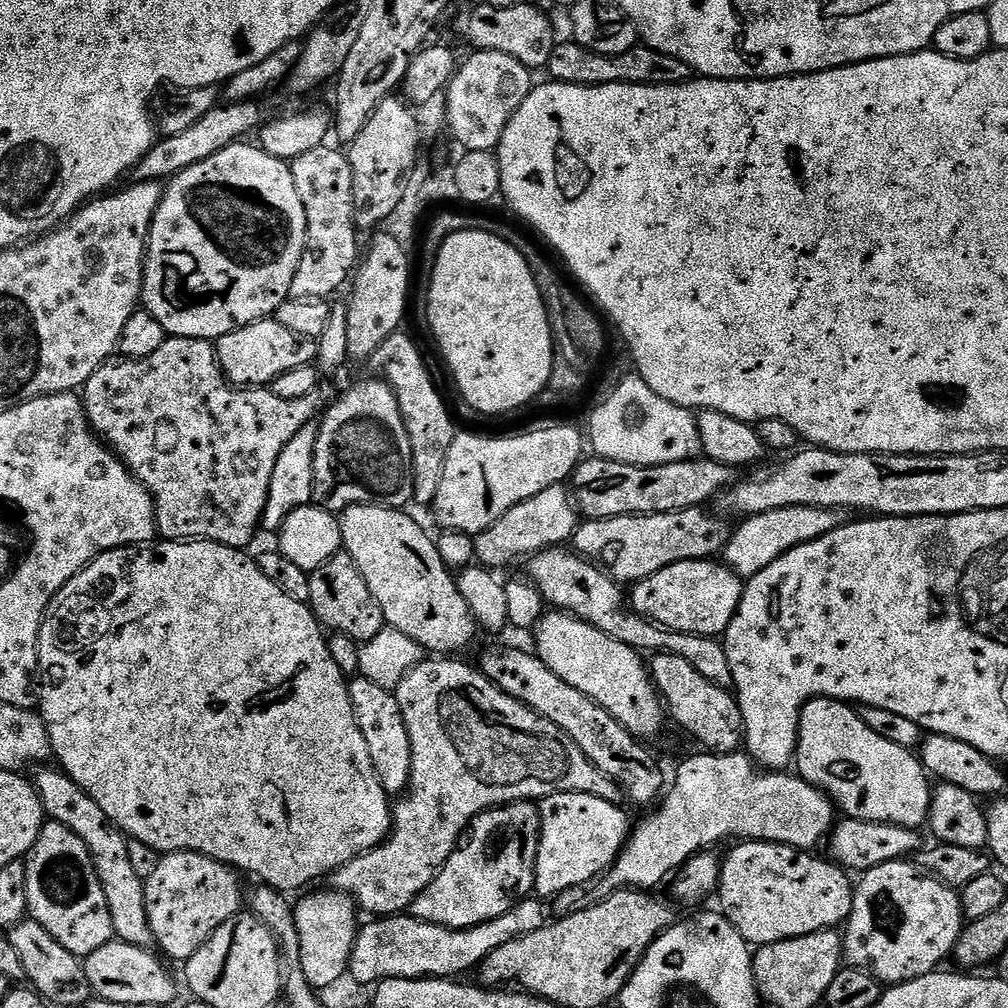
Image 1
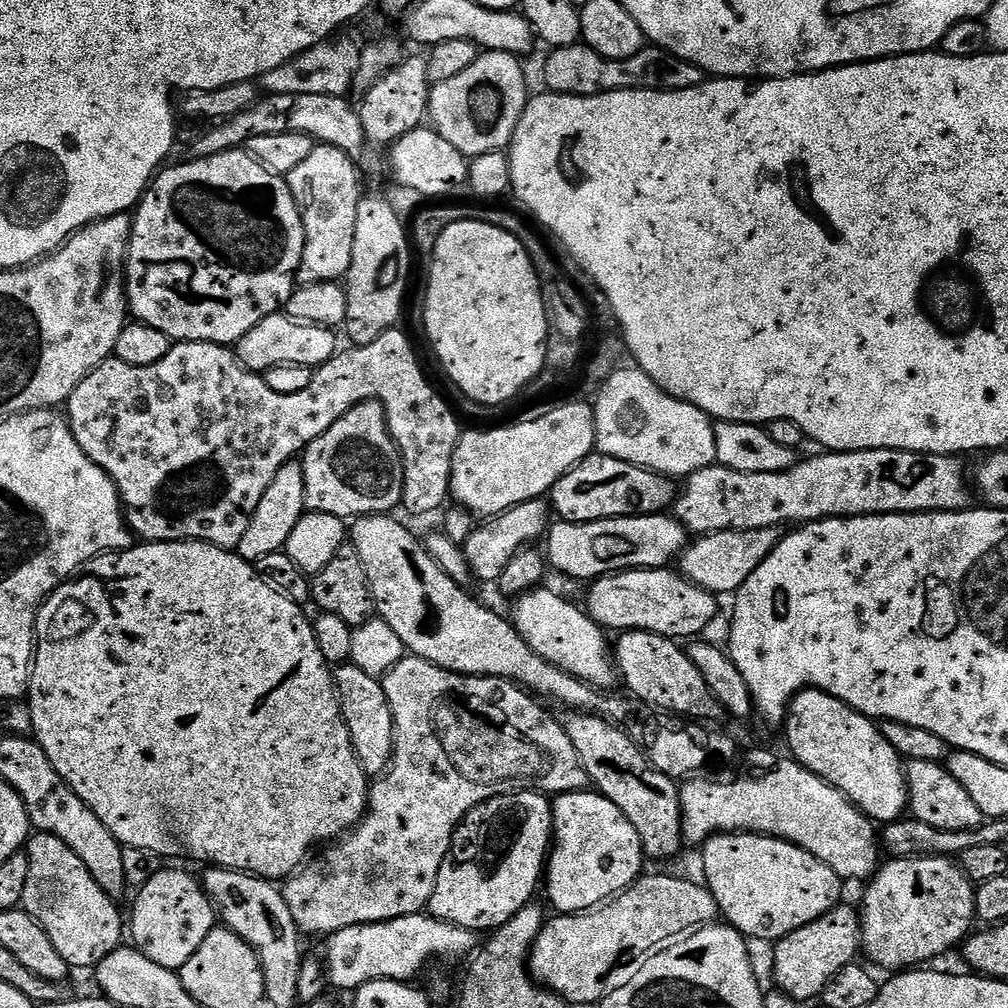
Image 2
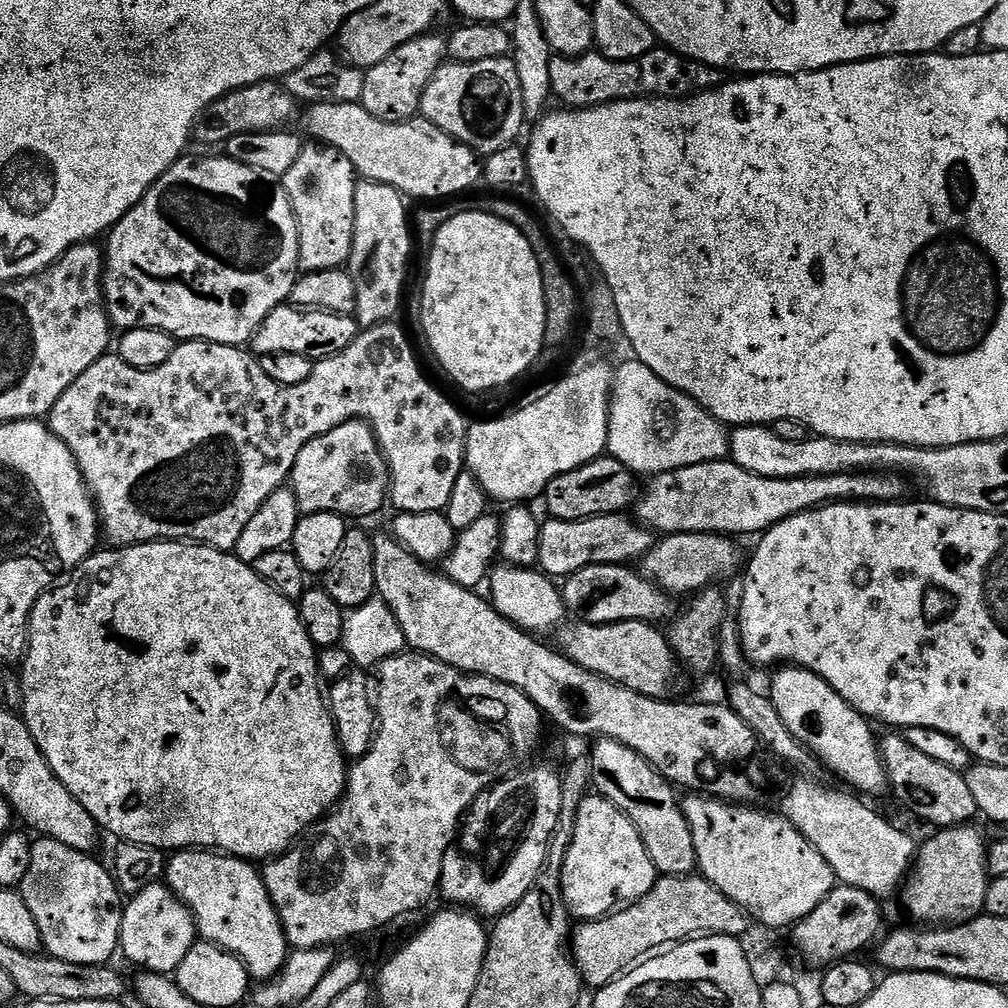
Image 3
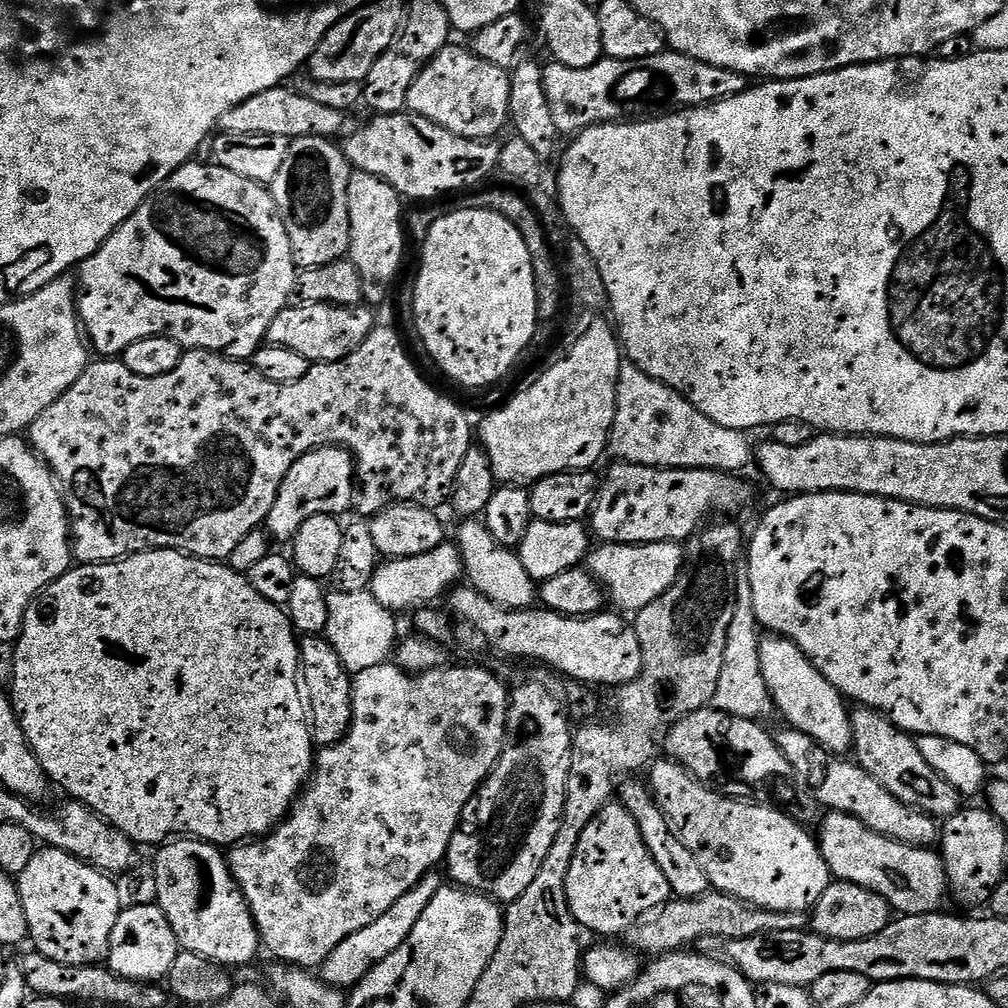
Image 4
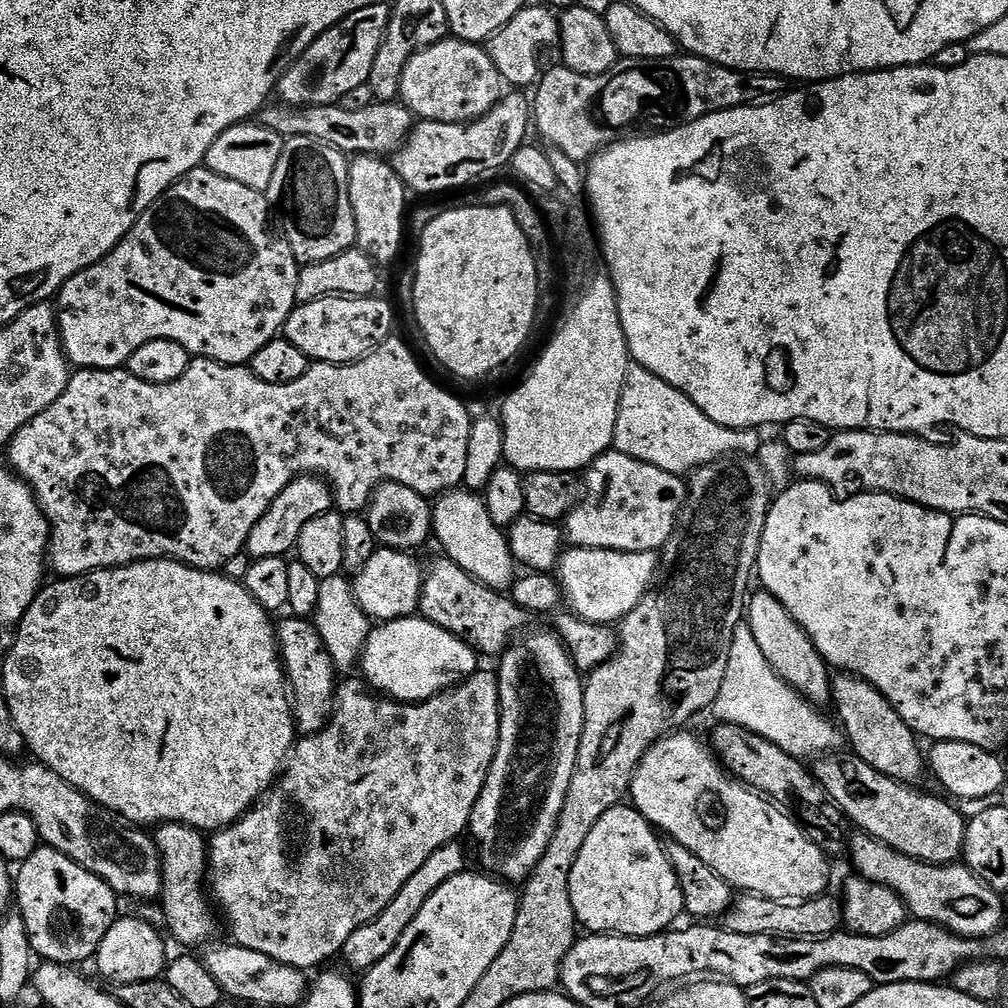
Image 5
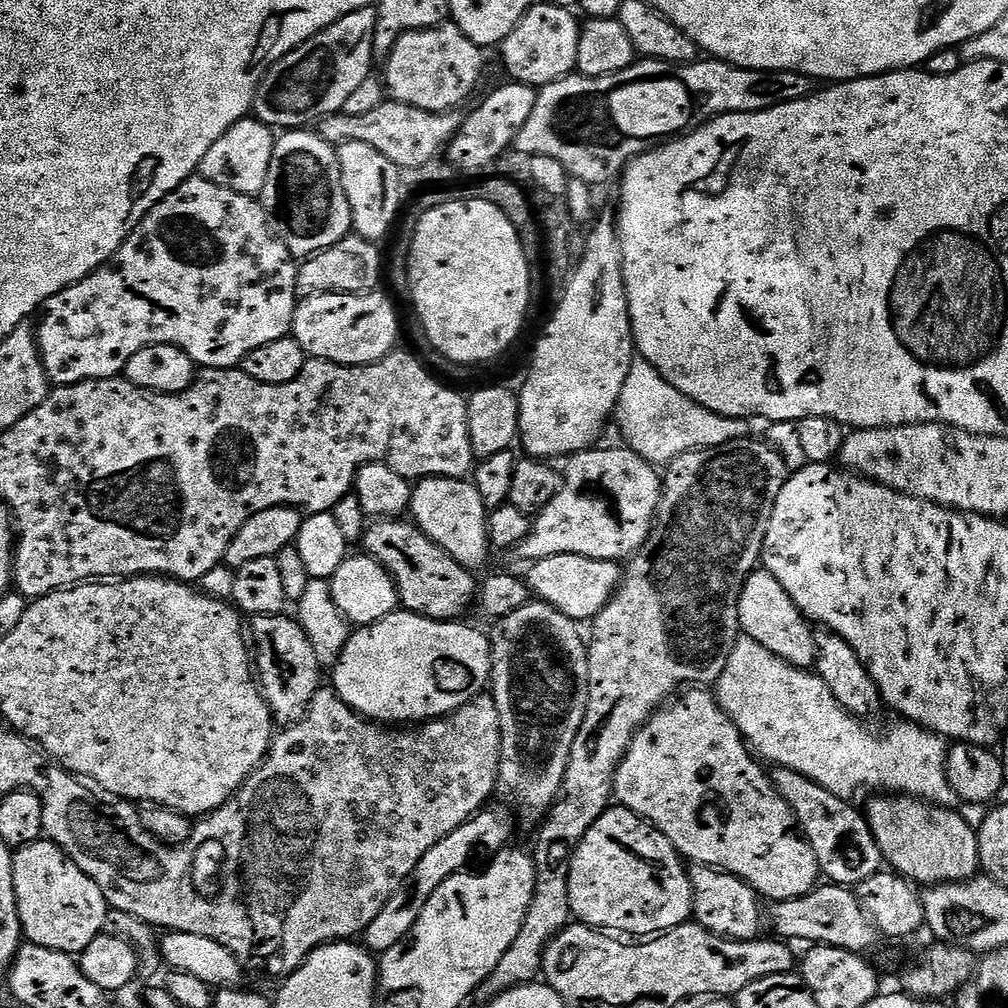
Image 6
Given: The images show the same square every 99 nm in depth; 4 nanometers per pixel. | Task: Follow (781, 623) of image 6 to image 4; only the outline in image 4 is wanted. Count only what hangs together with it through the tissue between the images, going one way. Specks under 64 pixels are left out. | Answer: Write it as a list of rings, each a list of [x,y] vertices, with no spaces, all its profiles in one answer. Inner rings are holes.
[[[765,635],[760,642],[760,665],[773,705],[791,727],[802,730],[802,734],[837,754],[847,753],[853,747],[852,718],[845,697],[830,686],[828,677],[815,668],[796,643],[784,636]]]

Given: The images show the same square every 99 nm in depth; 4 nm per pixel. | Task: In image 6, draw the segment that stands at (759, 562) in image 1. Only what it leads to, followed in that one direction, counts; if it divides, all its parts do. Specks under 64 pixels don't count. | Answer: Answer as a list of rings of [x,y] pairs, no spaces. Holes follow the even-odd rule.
[[[554,554],[535,561],[529,568],[532,568],[526,575],[529,593],[577,622],[596,619],[616,592],[622,575],[621,565],[617,561],[582,558],[582,554]]]

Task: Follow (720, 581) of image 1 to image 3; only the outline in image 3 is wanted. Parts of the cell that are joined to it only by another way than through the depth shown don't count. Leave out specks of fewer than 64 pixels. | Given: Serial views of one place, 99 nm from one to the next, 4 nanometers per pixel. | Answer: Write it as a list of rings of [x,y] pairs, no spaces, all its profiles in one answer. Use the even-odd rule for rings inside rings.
[[[599,564],[586,566],[567,577],[562,584],[562,595],[565,609],[572,612],[577,621],[585,624],[617,624],[618,622],[634,622],[647,620],[649,622],[667,621],[673,615],[674,609],[669,593],[656,587],[651,580],[631,572],[631,567],[623,564]]]

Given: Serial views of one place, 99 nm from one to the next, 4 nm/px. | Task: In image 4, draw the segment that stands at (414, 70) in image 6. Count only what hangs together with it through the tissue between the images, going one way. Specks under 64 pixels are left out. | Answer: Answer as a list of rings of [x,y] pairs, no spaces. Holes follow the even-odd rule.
[[[467,47],[443,48],[428,65],[418,74],[414,86],[410,86],[407,111],[416,112],[422,118],[450,130],[450,134],[458,134],[467,140],[491,141],[510,124],[510,76],[505,69],[494,66],[490,62],[482,62]]]

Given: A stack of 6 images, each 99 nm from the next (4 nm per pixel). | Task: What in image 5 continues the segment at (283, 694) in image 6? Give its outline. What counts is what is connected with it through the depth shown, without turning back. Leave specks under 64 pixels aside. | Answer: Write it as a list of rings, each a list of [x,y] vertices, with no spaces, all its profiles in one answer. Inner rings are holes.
[[[287,618],[276,628],[279,659],[290,689],[292,718],[300,736],[321,732],[332,715],[332,705],[338,687],[338,671],[332,664],[313,621],[308,618]]]

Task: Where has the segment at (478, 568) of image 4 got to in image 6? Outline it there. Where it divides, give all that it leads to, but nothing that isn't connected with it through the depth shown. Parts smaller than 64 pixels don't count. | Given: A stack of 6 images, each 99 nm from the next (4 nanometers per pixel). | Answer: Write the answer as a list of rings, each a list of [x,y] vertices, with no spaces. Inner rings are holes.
[[[426,478],[412,489],[411,519],[446,554],[450,554],[464,568],[477,570],[488,560],[488,517],[490,510],[482,502],[475,483],[465,478]]]

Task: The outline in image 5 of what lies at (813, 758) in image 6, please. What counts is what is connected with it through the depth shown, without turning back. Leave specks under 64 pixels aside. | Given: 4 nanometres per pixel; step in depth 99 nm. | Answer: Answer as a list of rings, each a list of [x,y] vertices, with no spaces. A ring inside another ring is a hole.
[[[746,622],[734,630],[730,662],[726,662],[726,678],[722,678],[722,690],[718,690],[718,698],[710,712],[717,716],[720,724],[745,728],[747,732],[766,738],[766,742],[774,742],[778,750],[786,750],[791,756],[819,758],[835,753],[836,747],[842,744],[841,729],[831,719],[828,721],[817,705],[797,694],[785,680],[774,674]]]

